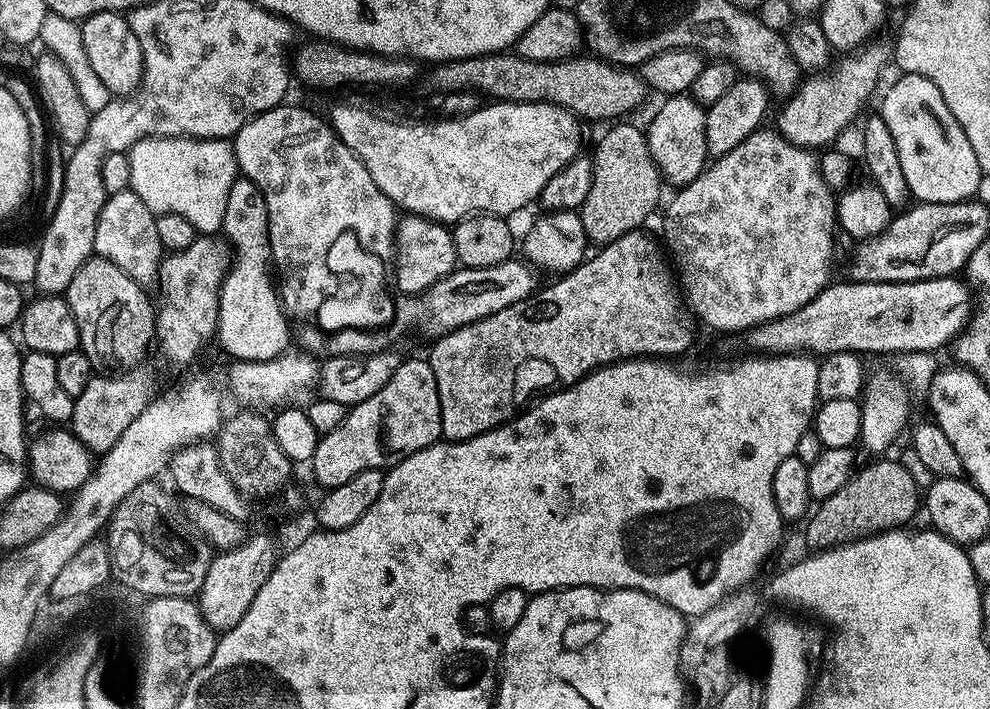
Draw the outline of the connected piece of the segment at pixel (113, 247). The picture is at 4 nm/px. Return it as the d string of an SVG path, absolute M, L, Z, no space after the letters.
M129 190L108 196L98 214L93 253L114 262L118 270L134 278L141 286L148 286L157 277L162 259L156 218L157 213L150 211L136 192Z

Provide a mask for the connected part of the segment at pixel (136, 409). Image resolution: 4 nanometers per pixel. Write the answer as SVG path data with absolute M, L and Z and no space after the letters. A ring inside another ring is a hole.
M136 366L119 374L93 375L86 390L82 390L82 394L74 397L70 431L88 447L89 452L93 454L109 452L114 442L122 438L126 426L130 426L130 422L134 422L134 418L138 418L138 414L142 414L142 410L146 410L146 406L154 398L157 391L156 380L141 368Z

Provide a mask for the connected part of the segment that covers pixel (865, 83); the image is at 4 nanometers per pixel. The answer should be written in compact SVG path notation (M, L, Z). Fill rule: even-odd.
M869 42L849 51L841 55L844 57L840 61L837 59L823 70L809 75L785 99L788 101L776 120L775 131L798 148L824 150L835 145L832 143L851 126L852 119L865 111L864 103L875 94L876 87L877 92L881 87L880 75L883 74L884 67L890 64L890 48L889 45L887 48L884 44L876 43Z

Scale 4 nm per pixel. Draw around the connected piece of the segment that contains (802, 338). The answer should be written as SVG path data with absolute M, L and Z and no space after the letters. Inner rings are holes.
M939 276L933 280L897 284L832 282L794 314L767 320L751 329L750 337L756 347L753 349L768 354L802 354L808 351L820 358L831 352L932 354L943 344L951 345L967 329L974 315L973 289L961 280L956 276Z

